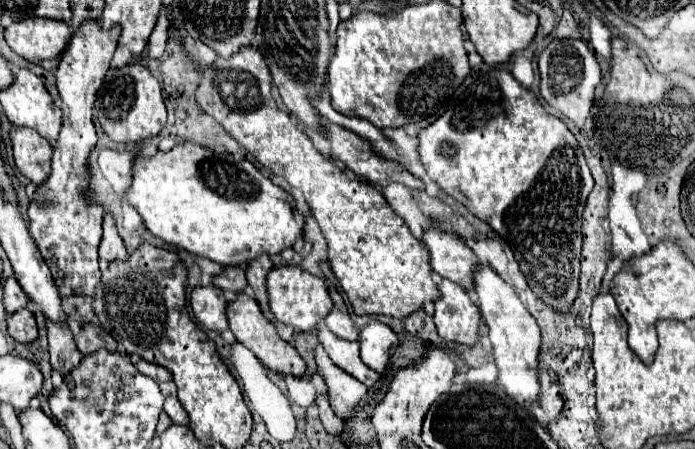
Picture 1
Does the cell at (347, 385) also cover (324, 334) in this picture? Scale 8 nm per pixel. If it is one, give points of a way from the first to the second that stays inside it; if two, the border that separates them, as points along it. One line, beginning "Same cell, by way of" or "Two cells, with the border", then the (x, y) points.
Two cells, with the border (319, 344), (324, 348), (328, 357), (342, 371), (352, 375), (352, 377), (355, 377), (360, 383), (369, 388)

